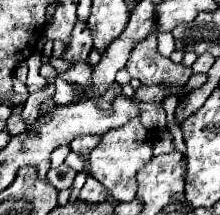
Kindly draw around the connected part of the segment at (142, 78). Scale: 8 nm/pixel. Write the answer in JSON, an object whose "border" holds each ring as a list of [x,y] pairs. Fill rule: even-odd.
{"border":[[[149,34],[141,40],[127,62],[127,72],[131,78],[137,78],[141,84],[163,84],[163,86],[185,86],[191,76],[191,68],[183,64],[173,64],[169,58],[163,58],[157,52],[155,34]]]}

